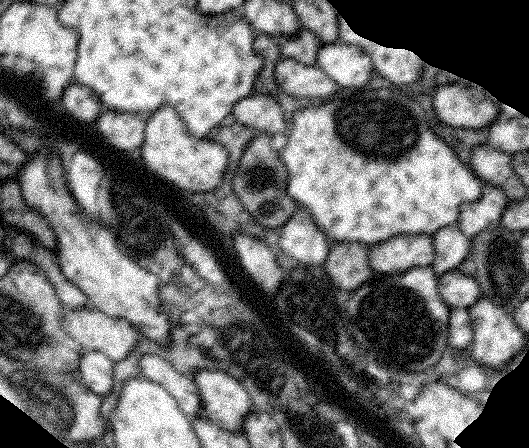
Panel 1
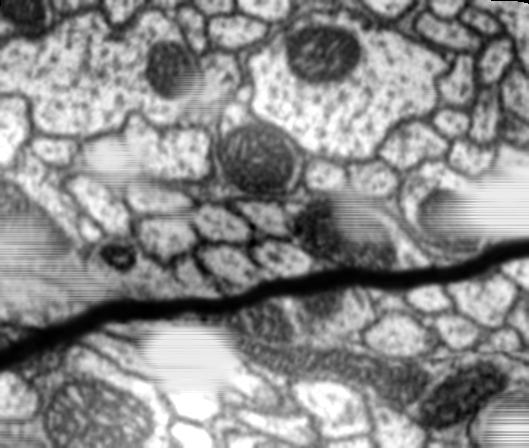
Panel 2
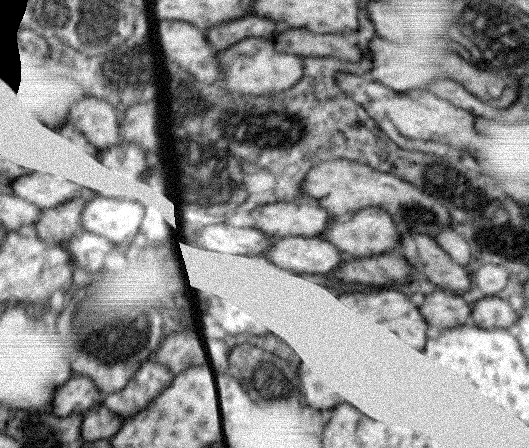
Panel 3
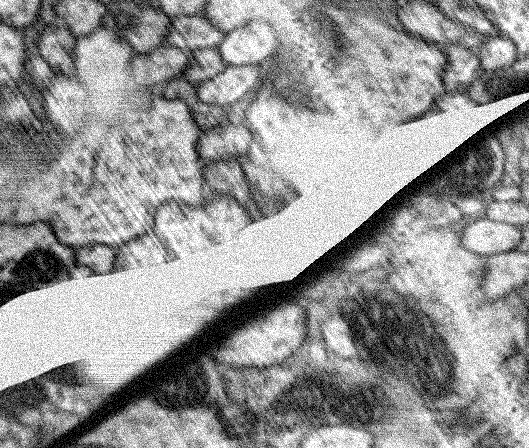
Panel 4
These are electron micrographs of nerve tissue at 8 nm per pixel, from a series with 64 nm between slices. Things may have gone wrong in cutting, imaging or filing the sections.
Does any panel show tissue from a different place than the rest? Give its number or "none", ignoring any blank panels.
none

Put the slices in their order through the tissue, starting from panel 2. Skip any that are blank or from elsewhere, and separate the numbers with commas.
2, 3, 1, 4

